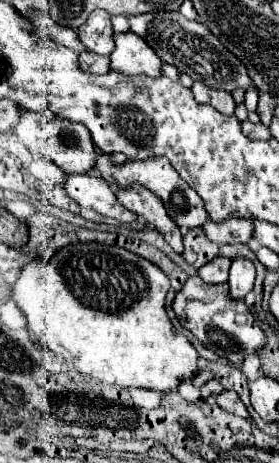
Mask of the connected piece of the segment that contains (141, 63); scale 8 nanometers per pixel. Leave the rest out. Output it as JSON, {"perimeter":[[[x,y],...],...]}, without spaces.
{"perimeter":[[[115,33],[115,51],[111,53],[111,69],[123,71],[125,75],[147,75],[147,77],[161,77],[163,61],[155,55],[155,51],[135,33]]]}

